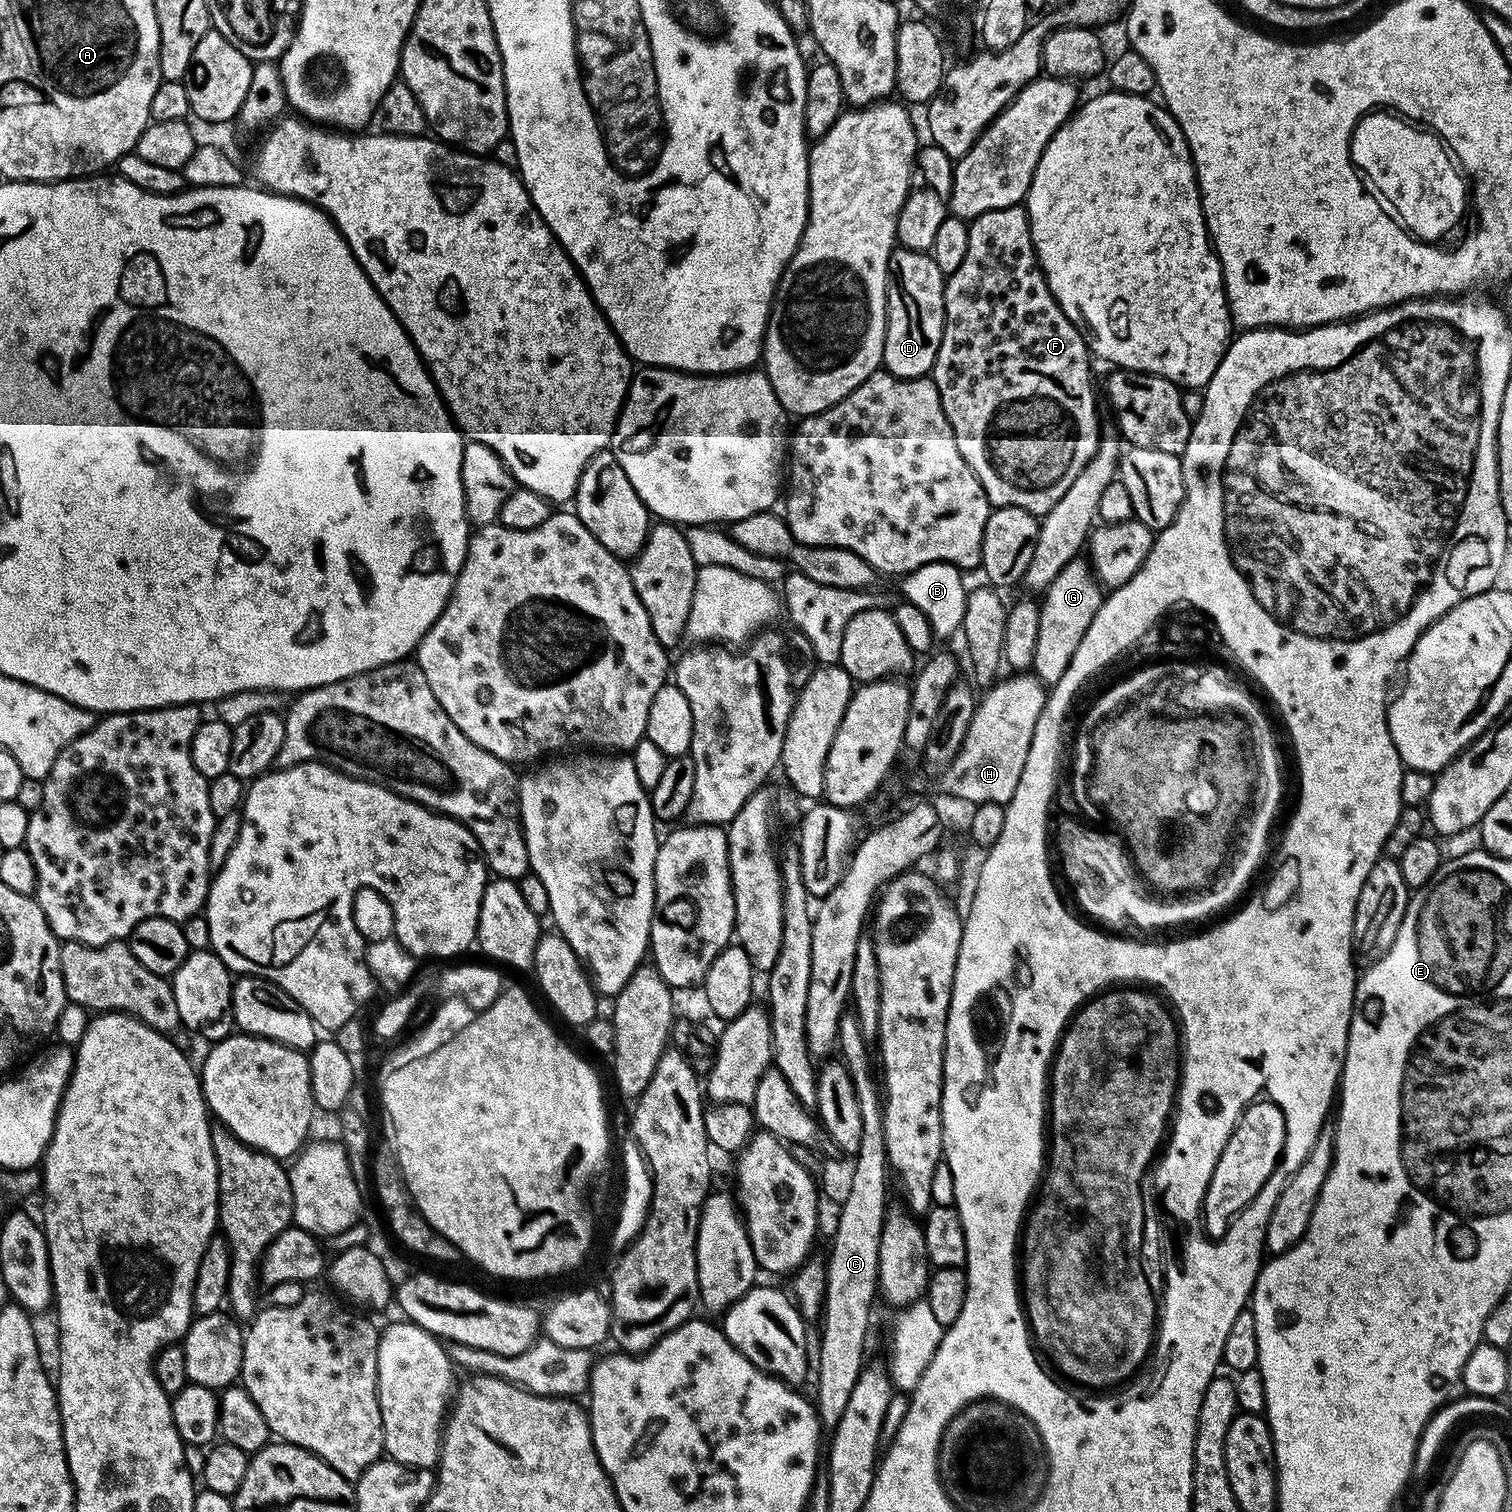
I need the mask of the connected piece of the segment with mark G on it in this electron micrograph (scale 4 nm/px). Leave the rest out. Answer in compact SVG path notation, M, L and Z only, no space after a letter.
M1087 559L1071 560L1062 566L1062 570L1058 570L1058 578L1050 582L1039 601L1038 646L1032 659L1031 671L1041 684L1051 686L1062 678L1062 674L1066 674L1066 666L1074 650L1078 650L1078 642L1082 642L1090 622L1094 622L1094 614L1098 614L1105 595L1105 589Z

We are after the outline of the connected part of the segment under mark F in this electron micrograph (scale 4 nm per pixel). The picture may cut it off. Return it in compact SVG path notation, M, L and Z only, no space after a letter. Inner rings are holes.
M1023 207L990 210L986 214L975 216L968 224L968 233L970 242L966 246L966 258L962 261L962 266L958 266L958 270L954 270L954 274L944 281L944 329L930 378L936 384L942 410L954 430L958 450L962 450L962 458L966 458L970 470L974 470L978 482L984 487L989 505L996 508L1021 508L1033 514L1043 514L1056 505L1058 498L1062 498L1062 494L1066 494L1070 486L1074 486L1074 478L1082 474L1086 462L1094 458L1096 448L1100 445L1102 427L1100 428L1100 420L1096 417L1096 392L1092 389L1093 361L1090 359L1090 349L1085 333L1072 324L1070 318L1066 318L1062 306L1058 306L1046 282L1034 250L1028 213Z

